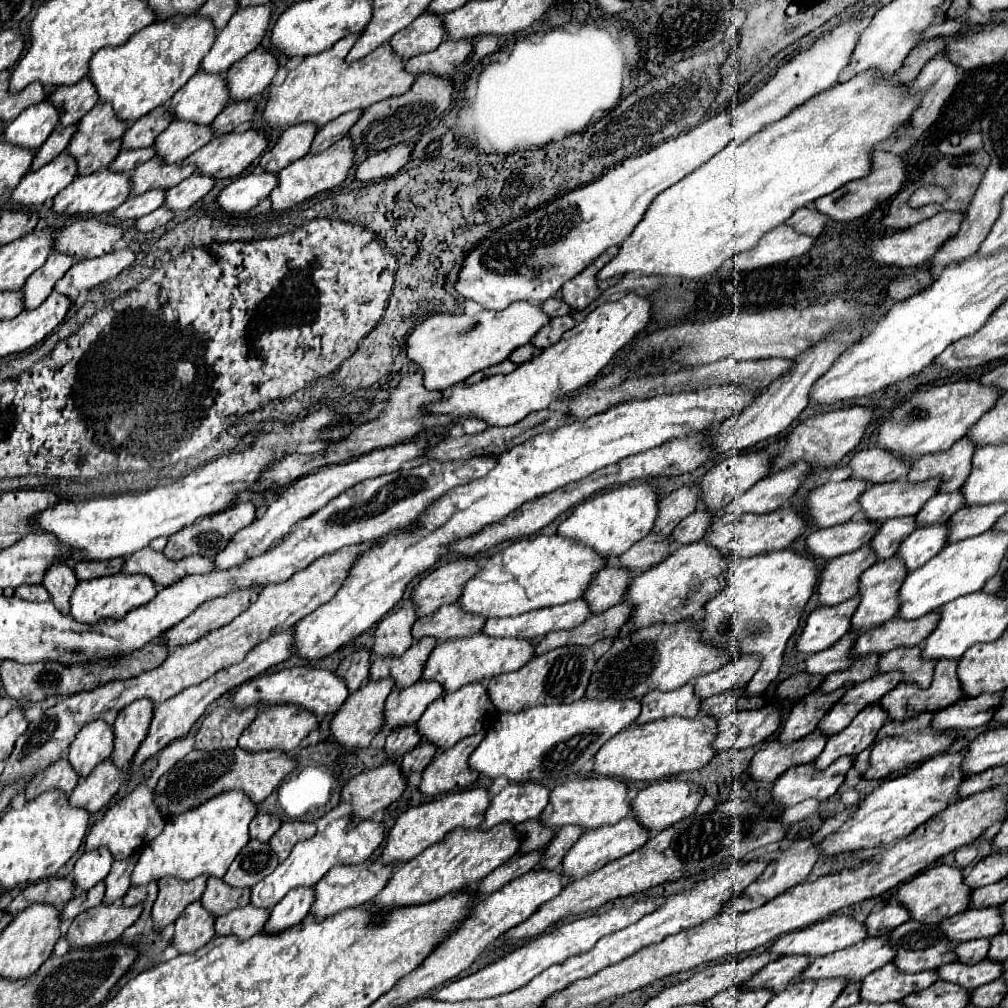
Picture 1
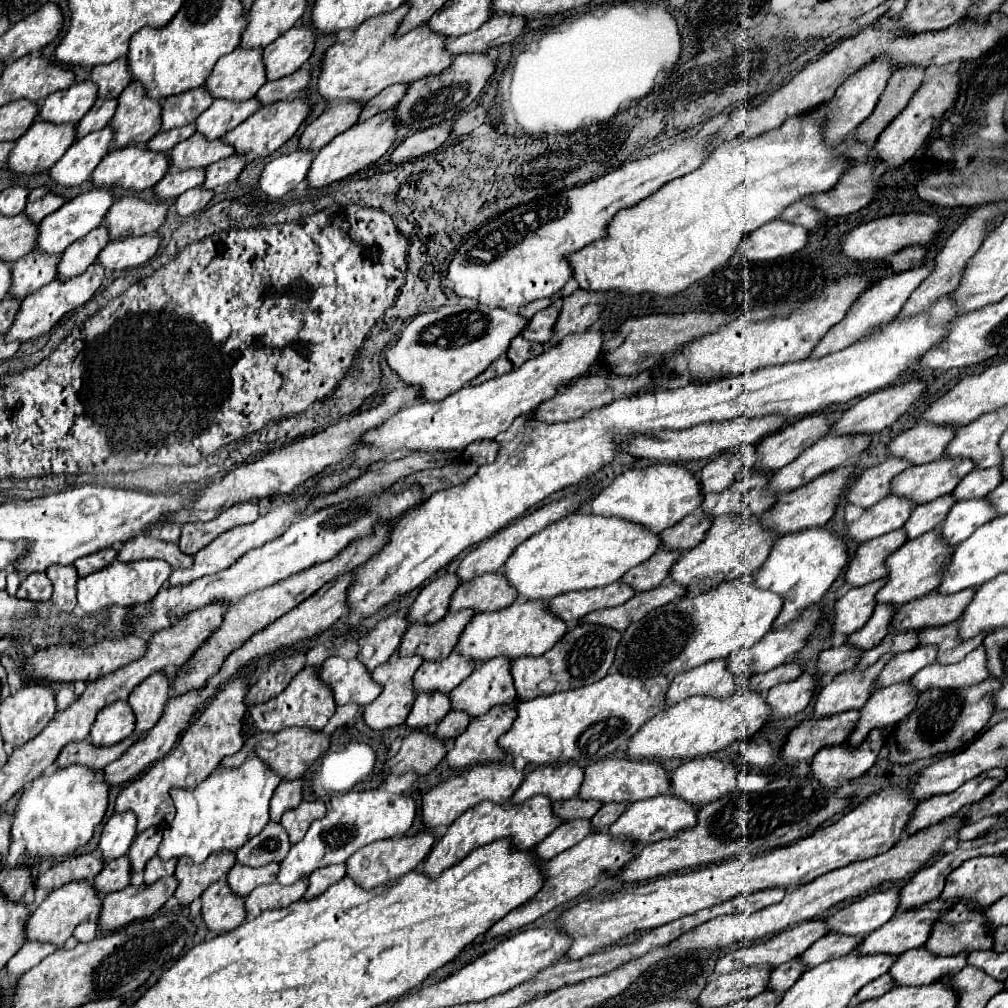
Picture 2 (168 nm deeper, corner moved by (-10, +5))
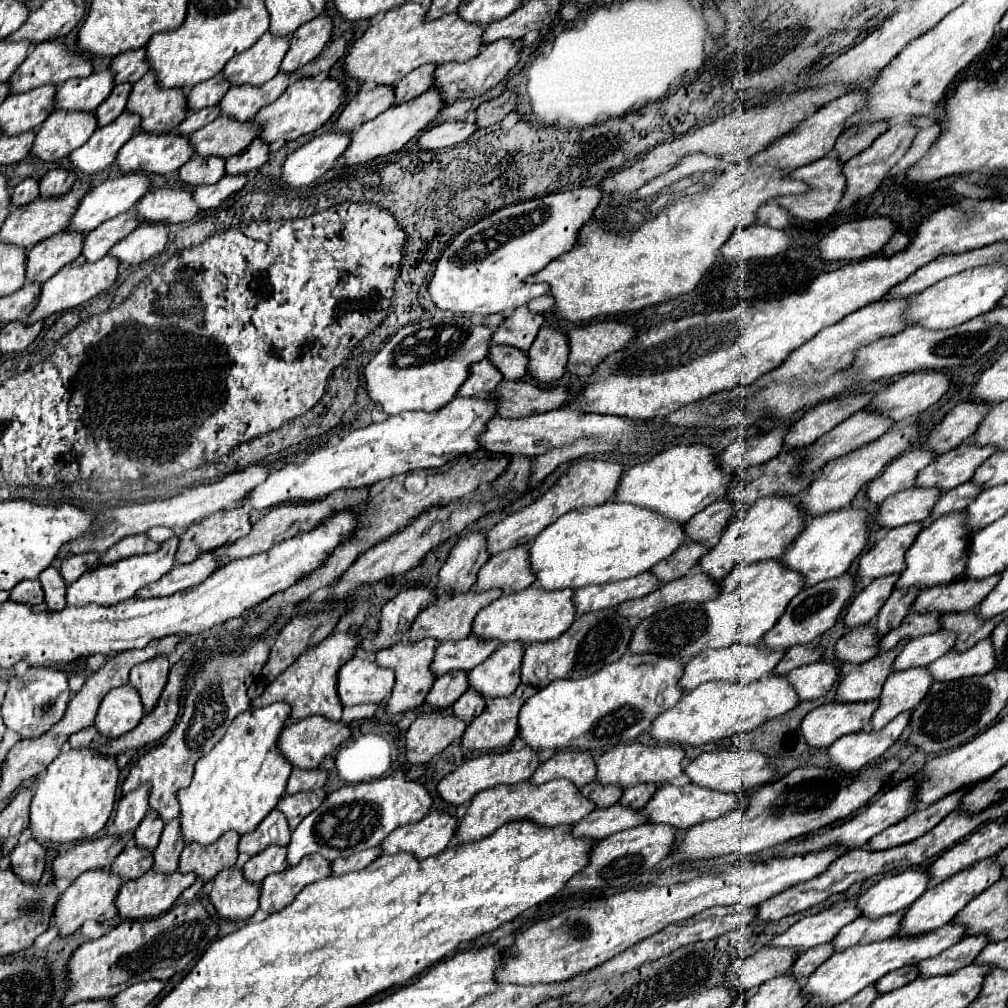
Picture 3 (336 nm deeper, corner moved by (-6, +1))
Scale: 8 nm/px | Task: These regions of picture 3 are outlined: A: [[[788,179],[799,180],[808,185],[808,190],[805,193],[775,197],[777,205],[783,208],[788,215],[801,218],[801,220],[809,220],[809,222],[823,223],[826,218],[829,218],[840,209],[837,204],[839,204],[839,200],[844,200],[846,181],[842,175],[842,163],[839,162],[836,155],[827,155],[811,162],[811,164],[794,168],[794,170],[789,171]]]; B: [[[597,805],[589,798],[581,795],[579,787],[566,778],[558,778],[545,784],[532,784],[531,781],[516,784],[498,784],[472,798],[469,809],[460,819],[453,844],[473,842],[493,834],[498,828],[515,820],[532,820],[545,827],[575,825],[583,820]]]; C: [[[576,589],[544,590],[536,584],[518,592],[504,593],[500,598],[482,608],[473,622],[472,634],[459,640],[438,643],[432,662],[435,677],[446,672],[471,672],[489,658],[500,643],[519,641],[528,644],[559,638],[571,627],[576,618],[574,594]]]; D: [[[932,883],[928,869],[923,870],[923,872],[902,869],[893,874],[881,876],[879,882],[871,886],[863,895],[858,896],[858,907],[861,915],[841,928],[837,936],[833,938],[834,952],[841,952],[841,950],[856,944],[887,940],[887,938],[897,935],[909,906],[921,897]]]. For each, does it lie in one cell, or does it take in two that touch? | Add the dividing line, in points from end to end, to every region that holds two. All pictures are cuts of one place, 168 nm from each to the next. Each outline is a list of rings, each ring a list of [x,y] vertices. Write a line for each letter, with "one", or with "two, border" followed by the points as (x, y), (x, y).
A: one
B: one
C: two, border (472, 633), (486, 638), (495, 638), (500, 642)
D: two, border (906, 909), (899, 909), (876, 918), (861, 915)

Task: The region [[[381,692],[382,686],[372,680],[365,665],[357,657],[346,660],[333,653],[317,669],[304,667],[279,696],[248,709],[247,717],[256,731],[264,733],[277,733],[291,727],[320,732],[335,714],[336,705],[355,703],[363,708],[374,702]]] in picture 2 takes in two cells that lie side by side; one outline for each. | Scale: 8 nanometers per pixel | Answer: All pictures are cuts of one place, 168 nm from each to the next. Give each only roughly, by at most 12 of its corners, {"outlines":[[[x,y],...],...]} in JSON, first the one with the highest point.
{"outlines":[[[331,654],[317,678],[336,705],[374,702],[382,686],[357,657]],[[304,667],[276,698],[248,709],[256,731],[320,732],[331,691]]]}

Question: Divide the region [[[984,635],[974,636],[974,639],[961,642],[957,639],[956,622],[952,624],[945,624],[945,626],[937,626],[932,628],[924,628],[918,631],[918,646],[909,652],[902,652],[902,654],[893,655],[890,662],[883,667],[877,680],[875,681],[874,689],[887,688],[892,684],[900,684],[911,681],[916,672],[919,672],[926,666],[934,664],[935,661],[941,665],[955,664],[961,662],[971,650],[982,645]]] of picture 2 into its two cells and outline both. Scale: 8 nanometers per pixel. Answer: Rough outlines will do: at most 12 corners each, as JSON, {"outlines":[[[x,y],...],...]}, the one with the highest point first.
{"outlines":[[[956,622],[918,631],[941,665],[961,662],[984,635],[961,642]],[[935,647],[893,655],[874,689],[911,681],[935,663]]]}

